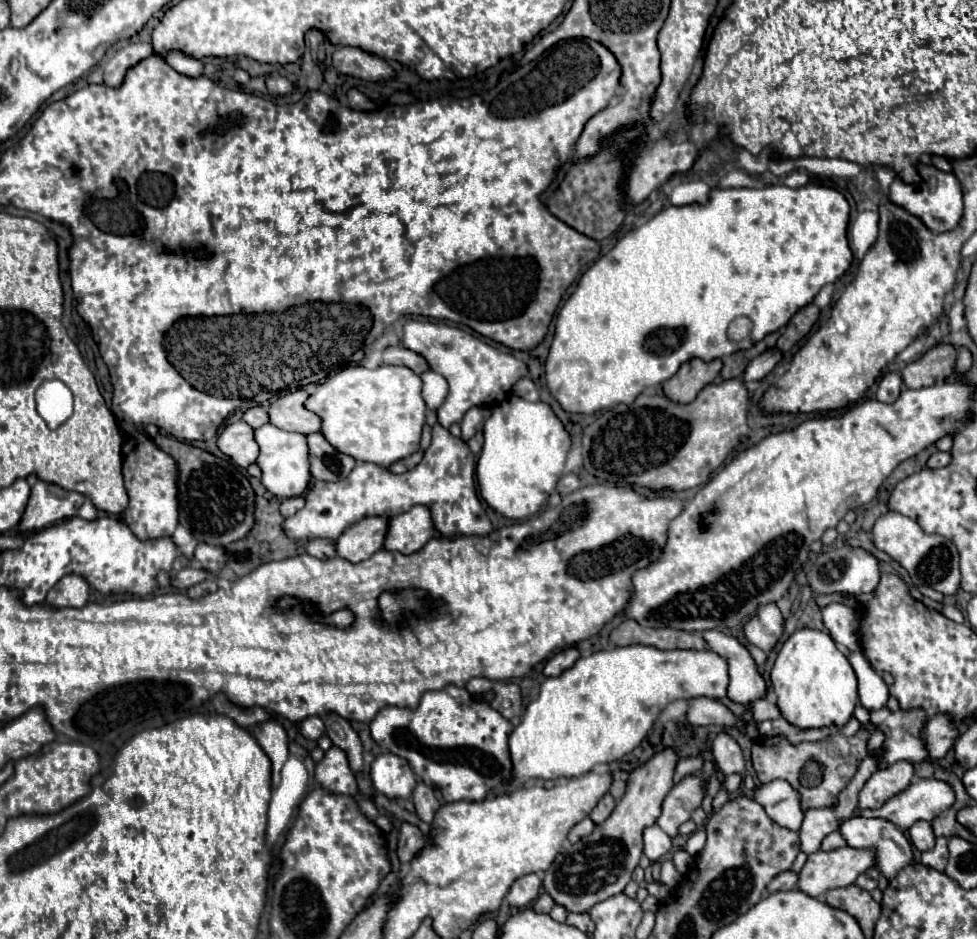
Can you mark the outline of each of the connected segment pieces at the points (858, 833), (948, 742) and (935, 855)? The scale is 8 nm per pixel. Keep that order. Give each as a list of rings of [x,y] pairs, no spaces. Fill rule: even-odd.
[[[854,816],[840,826],[840,834],[850,848],[878,850],[876,868],[888,880],[892,880],[904,866],[916,862],[908,838],[886,820]]]
[[[934,716],[922,730],[922,742],[928,750],[930,760],[942,760],[952,748],[958,736],[958,728],[950,724],[950,716]]]
[[[942,836],[936,838],[936,846],[932,850],[922,852],[920,854],[920,862],[924,866],[928,866],[928,868],[934,868],[938,872],[944,872],[944,868],[946,868],[946,848],[948,848],[946,844],[948,844],[946,838],[942,838]]]

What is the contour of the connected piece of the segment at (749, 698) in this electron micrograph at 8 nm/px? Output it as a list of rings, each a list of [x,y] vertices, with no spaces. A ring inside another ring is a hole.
[[[704,630],[702,638],[708,642],[712,652],[728,658],[730,664],[728,698],[732,702],[748,704],[766,696],[766,684],[758,674],[750,652],[734,636],[722,630]]]

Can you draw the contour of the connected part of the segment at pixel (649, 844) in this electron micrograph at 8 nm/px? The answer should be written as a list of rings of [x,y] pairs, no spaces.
[[[654,824],[644,830],[644,854],[652,862],[662,860],[670,852],[670,848],[672,848],[672,838],[666,832],[662,832],[662,828]]]

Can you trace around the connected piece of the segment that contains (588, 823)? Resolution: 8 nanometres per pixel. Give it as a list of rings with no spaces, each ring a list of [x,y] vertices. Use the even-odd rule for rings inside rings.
[[[586,818],[586,820],[582,820],[582,822],[578,822],[572,830],[570,830],[570,834],[568,834],[568,840],[572,842],[572,844],[576,844],[580,838],[584,838],[584,836],[588,836],[592,830],[594,830],[594,822],[590,820],[590,818]]]

